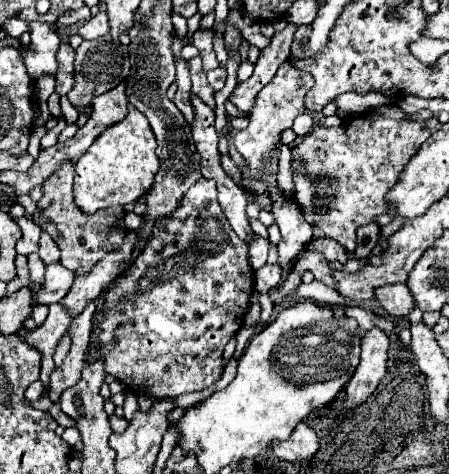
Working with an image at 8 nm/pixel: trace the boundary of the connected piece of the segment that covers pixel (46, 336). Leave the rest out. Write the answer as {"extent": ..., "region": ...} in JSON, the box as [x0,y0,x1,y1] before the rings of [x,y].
{"extent":[19,304,73,384],"region":[[[51,304],[49,306],[49,316],[45,320],[43,326],[39,326],[37,330],[33,330],[31,334],[23,330],[19,330],[19,334],[29,342],[33,344],[39,352],[43,352],[43,366],[41,366],[41,382],[47,384],[49,382],[49,376],[55,368],[53,364],[53,352],[55,352],[55,346],[57,342],[61,340],[61,336],[67,332],[67,328],[73,324],[73,316],[67,314],[67,310],[63,308],[63,304]]]}

